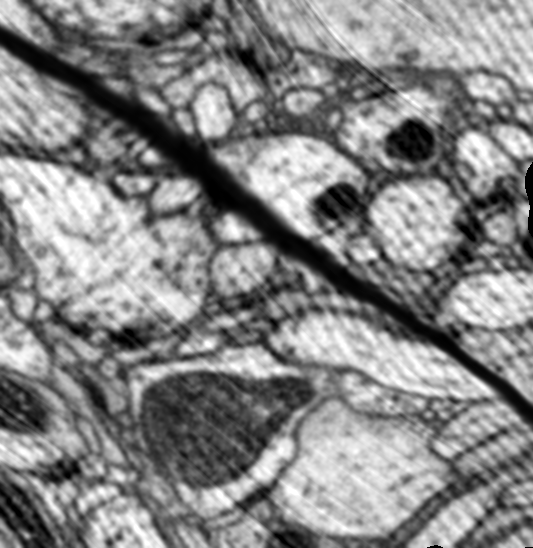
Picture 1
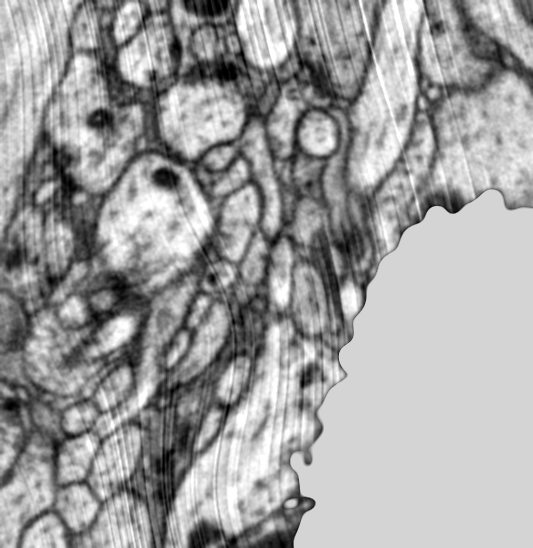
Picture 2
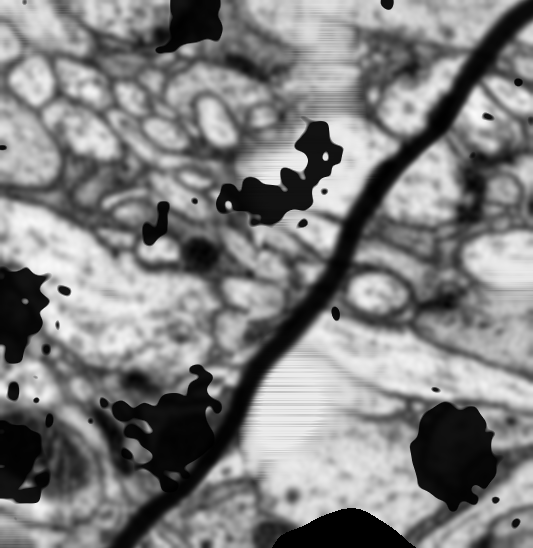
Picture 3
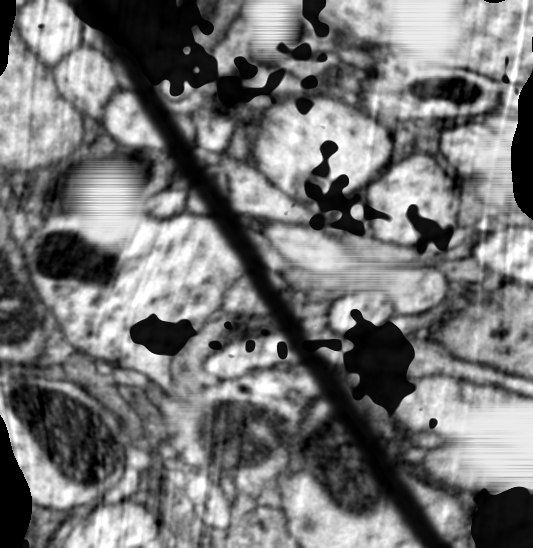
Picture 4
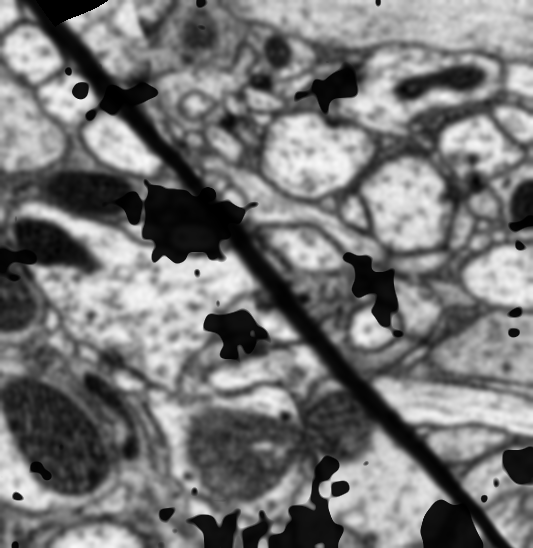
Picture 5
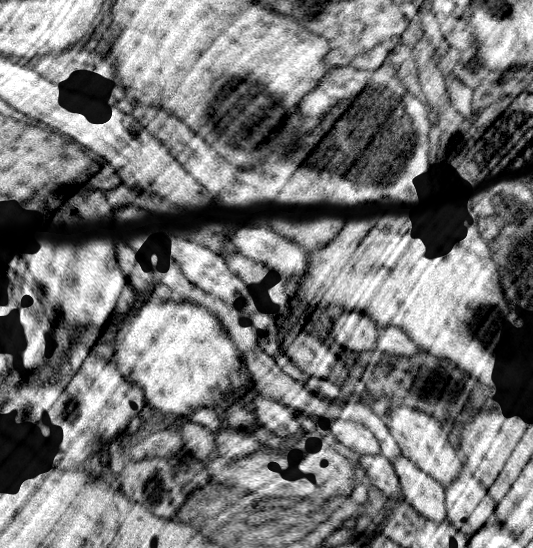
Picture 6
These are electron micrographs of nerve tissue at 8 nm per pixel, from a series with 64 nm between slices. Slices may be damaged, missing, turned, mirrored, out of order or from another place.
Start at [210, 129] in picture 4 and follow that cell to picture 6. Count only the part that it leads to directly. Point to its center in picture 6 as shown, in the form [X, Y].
[280, 419]

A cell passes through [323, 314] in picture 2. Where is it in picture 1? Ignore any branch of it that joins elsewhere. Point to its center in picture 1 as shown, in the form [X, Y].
[233, 271]

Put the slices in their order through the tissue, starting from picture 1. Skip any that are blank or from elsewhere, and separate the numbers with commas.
1, 3, 2, 6, 5, 4

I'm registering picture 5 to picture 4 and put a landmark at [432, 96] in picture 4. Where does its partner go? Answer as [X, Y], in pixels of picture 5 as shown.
[433, 89]

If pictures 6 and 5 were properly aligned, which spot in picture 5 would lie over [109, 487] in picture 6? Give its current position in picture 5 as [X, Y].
[323, 41]

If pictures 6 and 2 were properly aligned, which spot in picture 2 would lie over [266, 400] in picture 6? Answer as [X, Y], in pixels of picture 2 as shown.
[147, 303]

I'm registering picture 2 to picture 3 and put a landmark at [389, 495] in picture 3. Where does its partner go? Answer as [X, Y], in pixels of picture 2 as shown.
[510, 140]

